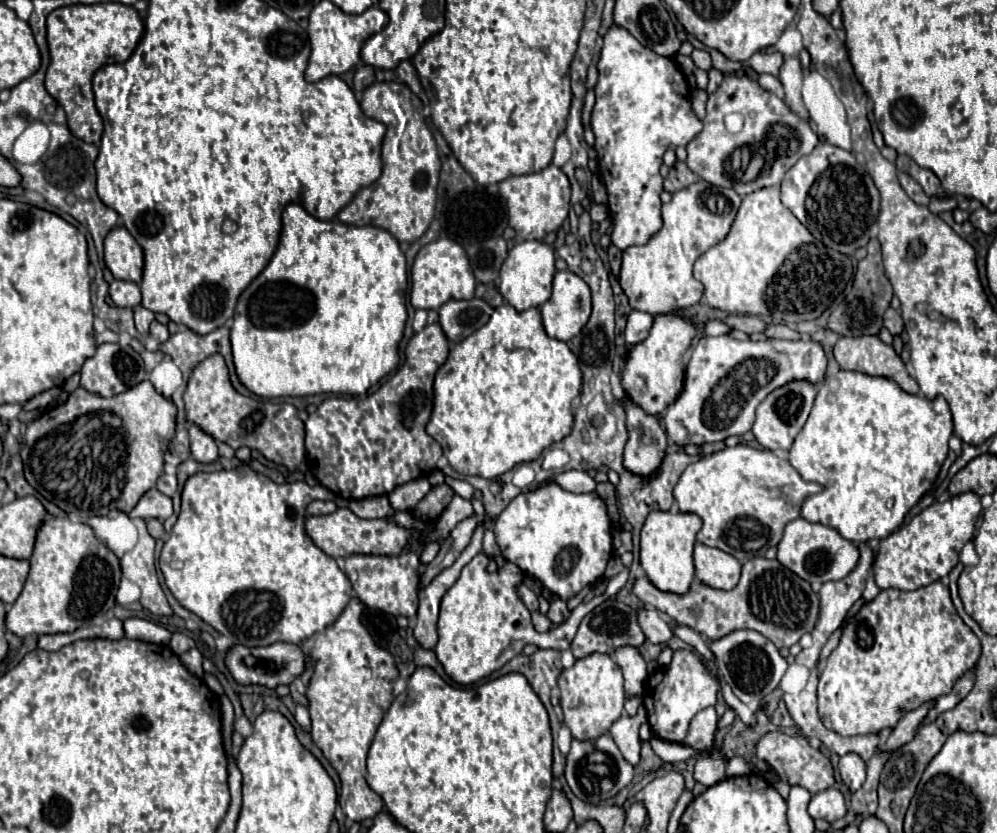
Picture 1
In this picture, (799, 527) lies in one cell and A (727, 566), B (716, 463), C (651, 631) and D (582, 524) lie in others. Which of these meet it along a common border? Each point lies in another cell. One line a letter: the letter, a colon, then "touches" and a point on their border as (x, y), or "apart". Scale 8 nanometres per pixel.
A: apart
B: touches (784, 528)
C: apart
D: apart

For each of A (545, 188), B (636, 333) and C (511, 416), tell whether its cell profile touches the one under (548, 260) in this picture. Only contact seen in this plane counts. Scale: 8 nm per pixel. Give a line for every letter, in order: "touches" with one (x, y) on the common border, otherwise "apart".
A: touches (531, 239)
B: apart
C: touches (520, 311)

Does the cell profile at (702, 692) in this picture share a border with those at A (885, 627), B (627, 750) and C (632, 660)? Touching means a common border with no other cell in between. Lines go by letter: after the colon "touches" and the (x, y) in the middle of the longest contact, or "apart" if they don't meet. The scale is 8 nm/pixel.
A: apart
B: touches (646, 711)
C: touches (643, 686)

